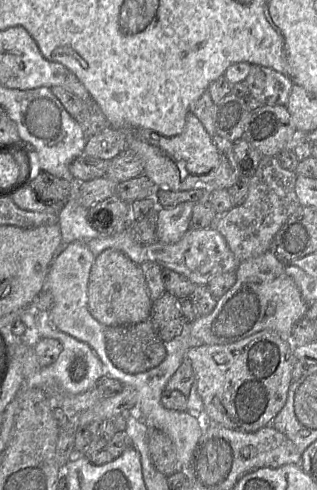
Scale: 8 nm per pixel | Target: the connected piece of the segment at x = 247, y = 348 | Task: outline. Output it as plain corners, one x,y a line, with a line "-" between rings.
265,329
230,344
191,347
186,352
185,360
192,366
197,392
204,404
203,418
206,423
244,432
255,432
270,425
285,405
292,383
292,369
297,361
293,346
290,338
283,338
276,332

